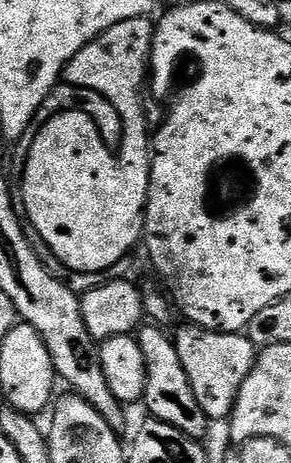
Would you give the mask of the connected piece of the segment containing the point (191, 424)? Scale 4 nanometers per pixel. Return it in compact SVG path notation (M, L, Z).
M148 323L138 333L142 355L146 359L146 391L142 402L143 408L148 408L152 412L149 414L155 420L182 431L187 437L204 439L210 428L209 419L202 411L202 407L198 407L198 399L194 399L190 379L186 379L186 371L182 371L182 361L178 359L175 340L169 334L167 337L160 329L163 328Z

